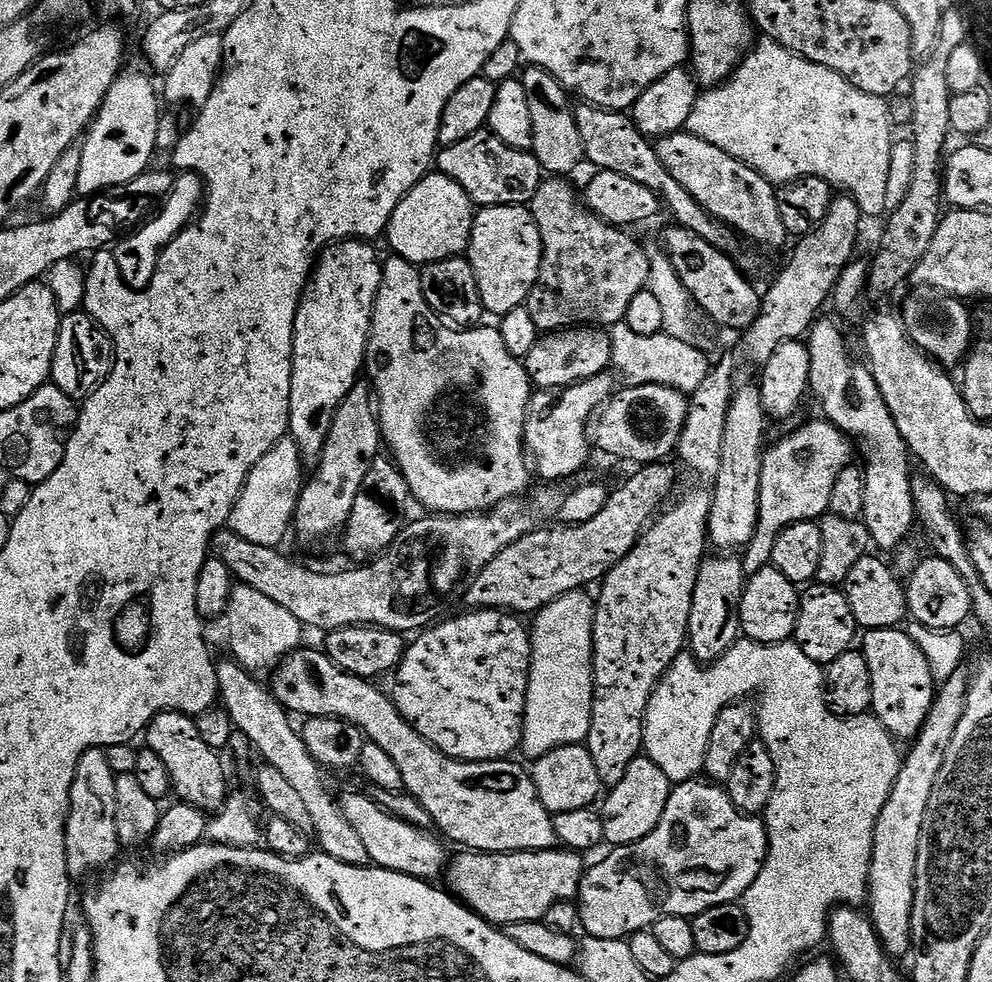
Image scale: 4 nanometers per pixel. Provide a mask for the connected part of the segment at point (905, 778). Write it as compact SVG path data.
M961 666L939 685L930 714L916 739L911 741L909 748L912 749L903 757L890 798L886 806L882 806L882 814L878 814L868 875L872 904L870 919L884 951L893 958L906 955L908 948L910 952L913 947L912 907L916 897L918 842L942 762L946 762L946 750L950 750L950 738L954 738L954 730L958 730L958 722L962 722L962 714L966 710L969 683L970 672L967 672L967 667Z

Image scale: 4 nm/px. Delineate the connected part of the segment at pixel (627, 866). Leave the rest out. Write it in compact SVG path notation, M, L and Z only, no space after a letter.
M695 778L687 780L684 783L677 783L675 787L673 787L670 798L666 802L666 810L662 814L662 822L658 822L658 826L653 832L651 832L650 834L646 834L646 838L642 838L637 844L627 845L626 852L628 852L628 854L622 854L623 849L621 847L613 847L611 849L612 853L610 853L609 856L605 858L605 860L598 861L597 864L593 866L593 868L591 865L591 867L589 867L587 871L585 871L584 878L580 883L580 894L578 897L578 907L580 910L580 928L582 929L583 935L585 937L593 936L596 939L616 939L627 941L636 932L649 931L649 929L651 929L656 923L658 923L662 918L666 918L667 916L682 916L685 918L691 918L697 916L698 914L702 914L706 910L710 910L714 906L718 906L719 904L730 904L739 901L741 897L743 897L744 891L746 891L748 887L756 881L756 879L758 878L758 874L762 870L762 866L768 860L768 828L759 815L748 816L752 814L745 814L743 811L741 811L741 809L737 808L736 804L731 800L730 797L728 797L727 791L725 791L725 789L721 787L721 785L719 788L718 785L712 783L716 782L709 782L707 779L704 778Z

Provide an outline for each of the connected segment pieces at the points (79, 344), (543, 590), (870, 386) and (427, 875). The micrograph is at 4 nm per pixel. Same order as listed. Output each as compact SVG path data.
M72 310L61 319L60 333L58 334L58 342L56 343L56 353L52 359L51 383L57 384L67 396L72 397L77 402L83 402L97 392L102 382L106 382L110 378L114 367L114 349L112 340L108 337L108 331L98 323L93 316L89 316L83 310Z
M661 462L637 467L633 471L636 473L617 492L613 491L609 495L608 501L604 503L604 508L598 510L598 514L594 518L581 524L560 522L557 528L546 529L547 527L545 527L543 530L523 536L518 542L502 549L498 558L494 558L494 562L490 562L490 566L486 566L486 570L482 570L478 581L478 589L480 588L485 602L488 603L485 605L496 610L511 610L516 614L525 614L524 612L535 614L568 592L579 592L587 589L589 587L587 584L594 583L593 585L595 585L597 582L603 581L608 571L614 566L618 566L618 562L622 562L622 558L626 558L626 554L630 554L630 550L634 550L636 543L653 523L657 513L661 511L660 503L671 494L672 487L676 484L676 472L670 465L671 463Z
M821 318L812 325L806 337L810 350L810 378L813 393L820 395L823 415L828 423L839 428L864 451L863 469L866 478L866 502L863 522L870 530L873 545L881 553L895 553L909 539L912 527L917 527L916 507L912 497L913 472L908 460L910 453L882 394L874 382L867 363L852 357L840 328L832 320Z
M356 796L350 797L346 802L343 801L342 807L348 821L354 826L358 832L358 836L365 843L366 850L370 854L372 864L378 868L391 868L394 872L404 872L407 876L417 876L419 880L427 880L429 882L435 881L436 875L440 872L440 867L445 867L446 856L444 860L445 845L441 843L435 835L431 836L431 831L419 828L413 824L402 822L396 816L391 816L390 813L380 808L371 797L358 798Z

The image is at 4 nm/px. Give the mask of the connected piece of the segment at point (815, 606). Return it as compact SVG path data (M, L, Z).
M809 583L800 592L800 609L794 633L794 643L802 650L802 654L806 654L806 658L810 658L810 662L814 662L817 666L827 666L834 662L834 658L842 658L842 654L853 651L855 644L852 643L855 640L857 643L858 629L854 610L850 610L850 602L846 598L846 594L839 587L831 584Z

